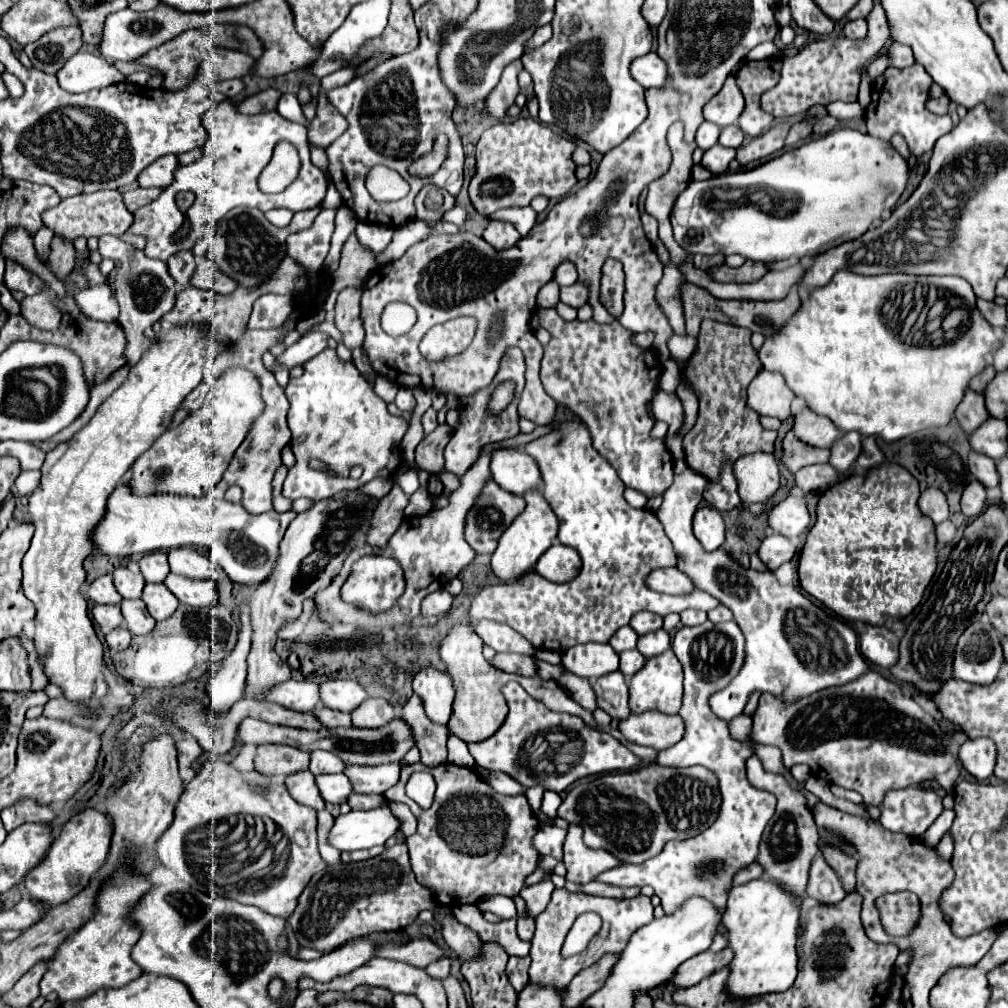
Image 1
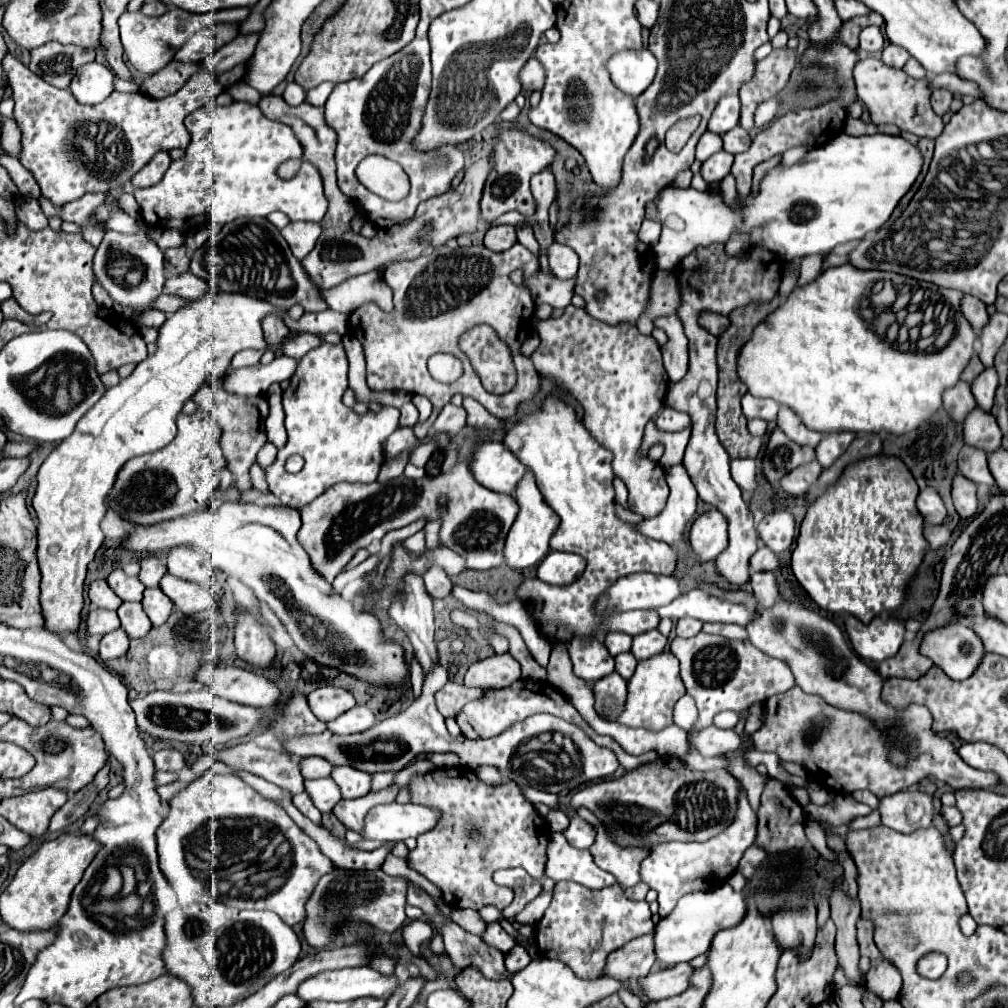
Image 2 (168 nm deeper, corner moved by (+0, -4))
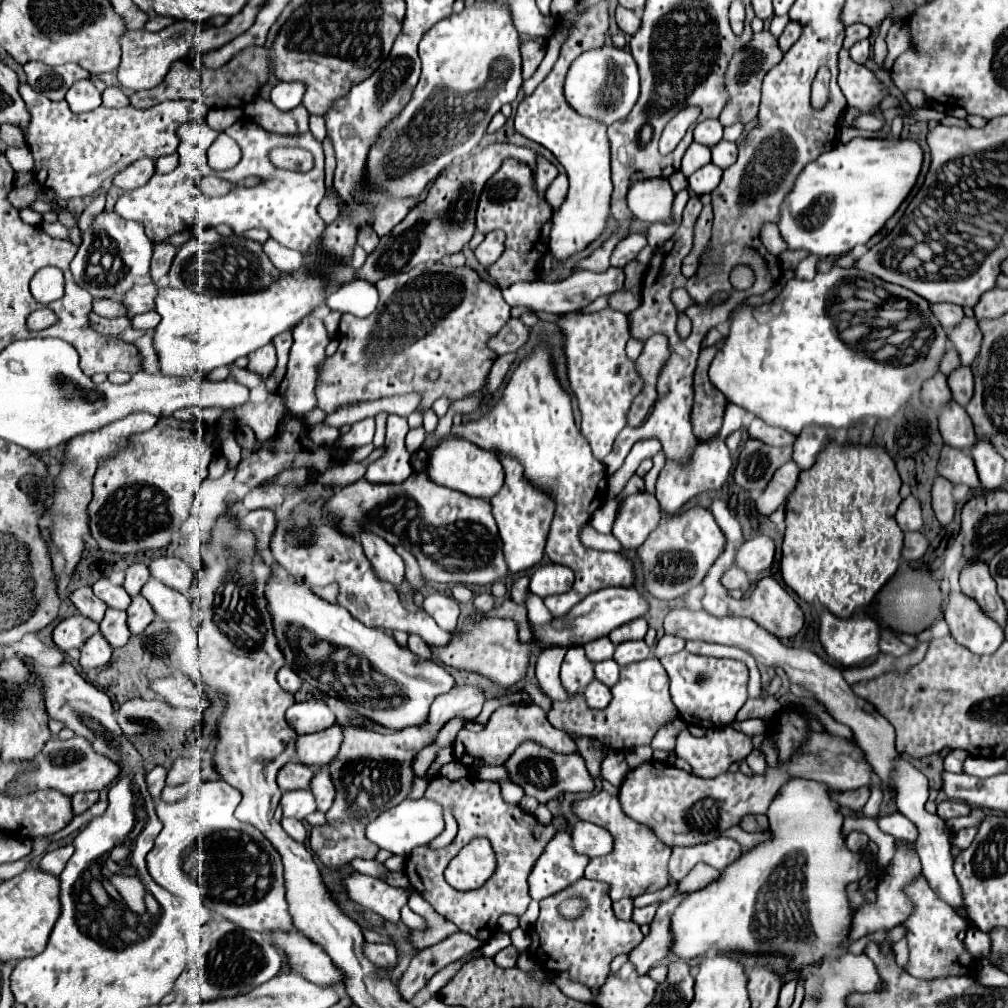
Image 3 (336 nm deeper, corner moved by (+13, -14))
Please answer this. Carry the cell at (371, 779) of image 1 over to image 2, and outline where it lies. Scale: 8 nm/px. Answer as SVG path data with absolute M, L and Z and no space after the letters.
M335 766L331 772L331 778L339 784L341 788L341 796L347 800L353 798L361 798L371 790L371 774L367 772L359 772L357 768L339 768Z

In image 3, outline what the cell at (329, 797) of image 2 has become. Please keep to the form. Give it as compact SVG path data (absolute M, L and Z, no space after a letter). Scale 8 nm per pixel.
M310 790L284 792L280 806L282 806L284 816L290 816L296 820L304 820L308 814L312 814L316 810L316 802L314 802L314 796L310 794Z

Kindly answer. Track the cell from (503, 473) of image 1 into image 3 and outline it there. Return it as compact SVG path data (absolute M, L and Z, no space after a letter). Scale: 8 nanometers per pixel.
M444 438L440 440L432 450L430 450L430 460L426 474L440 486L460 490L470 496L482 496L482 498L492 498L504 484L504 470L496 454L490 450L482 450L474 446L468 440L462 438Z

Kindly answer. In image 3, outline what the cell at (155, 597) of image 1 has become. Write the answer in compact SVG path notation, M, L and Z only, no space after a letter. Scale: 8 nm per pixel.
M138 594L132 598L132 604L128 608L128 628L130 632L144 632L146 626L156 618L152 606Z

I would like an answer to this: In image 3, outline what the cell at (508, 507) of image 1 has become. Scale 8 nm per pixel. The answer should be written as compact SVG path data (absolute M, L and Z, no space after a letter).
M422 472L400 484L372 484L360 478L340 488L326 508L340 518L340 530L348 536L372 532L392 546L404 546L416 556L424 580L486 586L508 574L490 502L438 486Z

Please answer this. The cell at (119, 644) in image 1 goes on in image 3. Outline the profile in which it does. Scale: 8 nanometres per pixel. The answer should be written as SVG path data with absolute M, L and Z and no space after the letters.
M94 634L86 640L86 644L82 646L82 656L80 656L80 666L84 670L90 668L102 668L110 662L112 658L112 646L108 644L108 640L102 634Z

